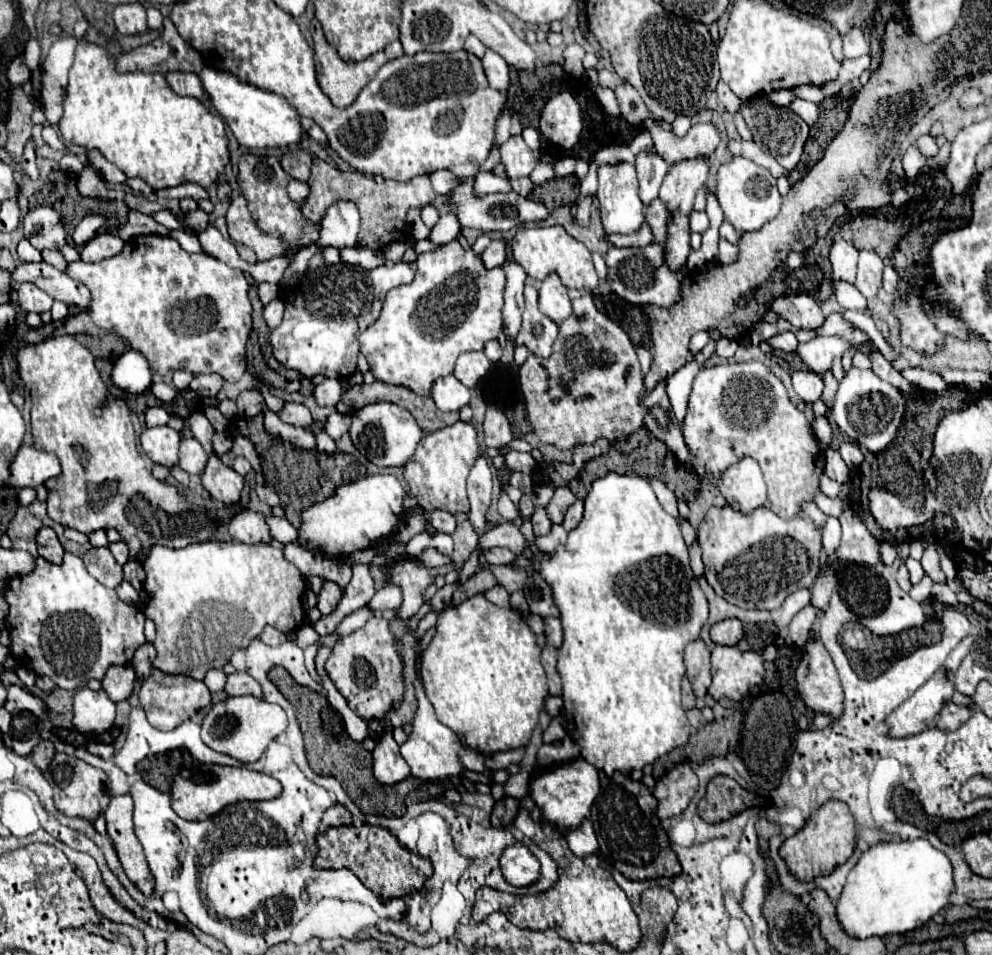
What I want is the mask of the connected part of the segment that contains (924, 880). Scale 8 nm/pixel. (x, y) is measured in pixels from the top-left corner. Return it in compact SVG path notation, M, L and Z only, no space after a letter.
M926 839L882 841L868 847L850 871L838 909L838 921L852 937L906 933L932 919L954 891L952 863Z

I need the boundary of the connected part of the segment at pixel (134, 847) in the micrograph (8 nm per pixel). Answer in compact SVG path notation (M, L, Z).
M130 795L112 797L108 809L104 811L106 823L108 823L108 835L114 841L120 863L122 863L124 871L128 873L130 881L134 885L138 885L138 889L144 895L152 895L154 893L154 877L148 867L142 845L134 833L132 811L134 811L134 803L132 803Z

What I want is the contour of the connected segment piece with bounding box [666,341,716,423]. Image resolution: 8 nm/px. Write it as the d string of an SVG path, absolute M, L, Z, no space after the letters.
M710 341L694 361L688 361L682 369L678 369L672 377L668 377L668 397L672 401L672 409L676 413L676 419L682 423L686 415L686 405L688 405L688 395L690 395L690 385L698 373L698 369L704 365L704 359L708 359L716 351L716 341Z

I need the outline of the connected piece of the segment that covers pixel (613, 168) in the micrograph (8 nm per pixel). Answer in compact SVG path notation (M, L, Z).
M632 163L602 165L598 169L598 193L600 215L606 233L634 233L644 223L644 205L638 197L638 179Z

